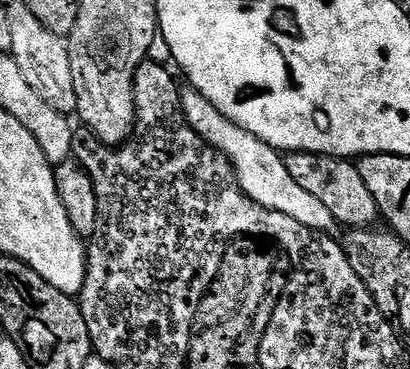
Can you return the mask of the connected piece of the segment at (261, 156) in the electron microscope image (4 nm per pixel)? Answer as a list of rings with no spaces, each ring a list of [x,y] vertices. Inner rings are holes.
[[[186,86],[180,92],[180,101],[185,104],[189,119],[193,120],[196,127],[200,128],[200,131],[204,132],[214,143],[220,144],[223,155],[228,156],[233,164],[233,170],[237,173],[237,181],[249,199],[253,199],[267,209],[287,213],[287,217],[295,217],[295,221],[299,221],[299,225],[307,225],[307,229],[312,231],[333,233],[338,230],[339,224],[337,218],[331,213],[331,209],[327,209],[327,205],[322,205],[313,194],[305,192],[297,184],[295,177],[291,177],[291,173],[287,173],[287,165],[282,152],[268,147],[259,137],[247,133],[239,125],[232,123],[194,87]]]

